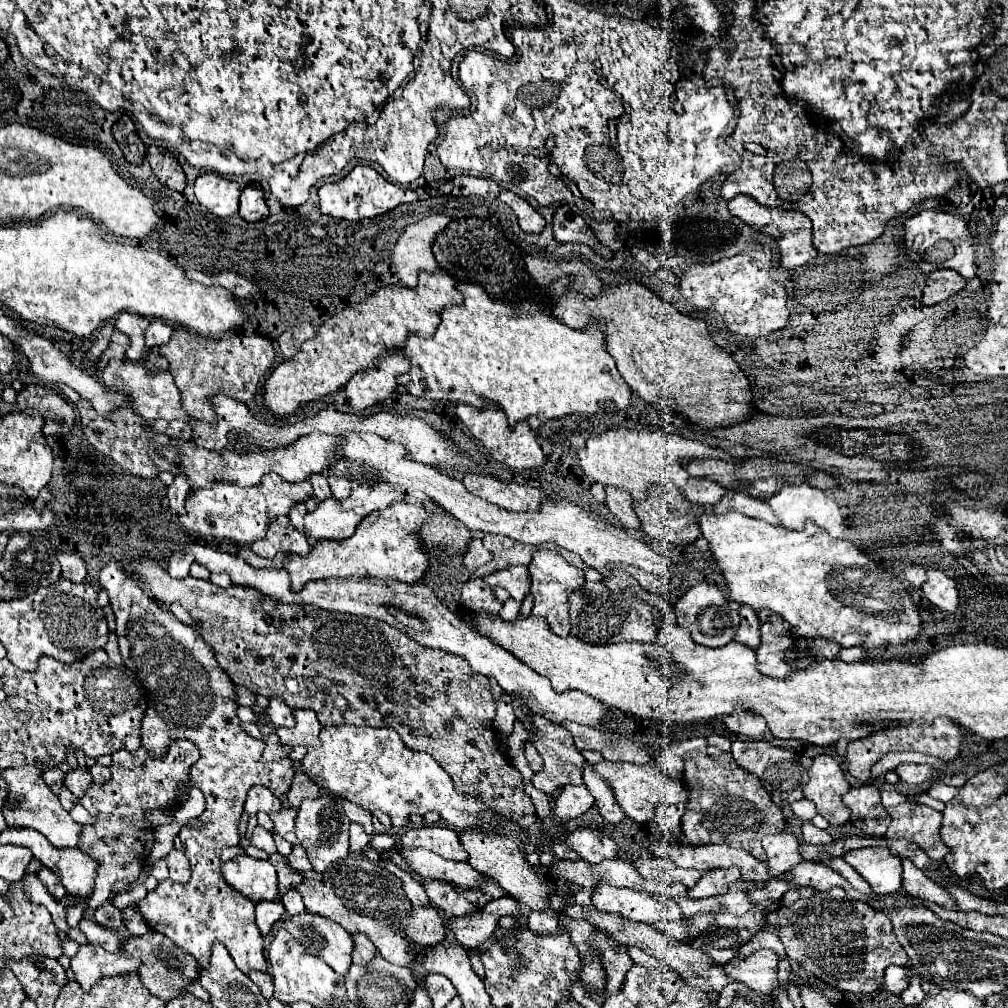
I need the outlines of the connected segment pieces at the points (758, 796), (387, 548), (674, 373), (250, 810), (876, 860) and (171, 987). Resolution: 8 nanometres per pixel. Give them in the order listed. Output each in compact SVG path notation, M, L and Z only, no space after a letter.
M713 746L697 752L687 752L683 760L683 776L693 786L693 798L681 818L685 840L693 846L725 844L733 848L743 848L757 860L765 862L767 856L761 840L765 834L779 834L785 828L785 820L781 808L773 804L761 780L755 774L743 770L731 754Z
M393 504L385 510L373 512L369 514L361 526L357 526L357 532L347 538L347 540L319 540L315 542L313 550L307 556L299 556L299 554L287 554L283 568L289 572L291 578L291 590L299 592L309 580L327 580L327 578L347 578L347 576L373 576L373 578L391 578L397 582L405 582L405 584L415 584L417 580L421 580L421 576L425 574L427 566L429 566L429 558L427 554L421 550L421 540L417 538L417 530L429 520L429 514L423 510L423 506L417 504Z
M559 278L553 284L553 292L557 294L557 300L553 302L551 314L557 320L565 322L569 328L583 330L589 326L593 318L605 322L607 350L615 360L619 374L631 386L631 390L637 392L645 402L681 412L685 418L689 418L691 422L703 428L731 426L731 424L743 422L749 416L751 398L753 398L749 382L741 372L741 368L737 366L737 362L711 340L703 320L677 312L675 306L667 304L657 294L653 294L651 290L635 282L611 286L605 290L605 294L599 294L597 298L581 298L581 294L569 294L567 278Z
M255 786L255 790L251 790L247 794L247 802L245 802L245 812L249 816L255 816L257 812L279 812L281 810L281 802L277 796L271 794L271 790L265 790L263 786Z
M859 848L843 854L849 862L873 888L875 894L883 896L901 888L903 868L901 858L891 854L887 848Z
M149 930L141 938L129 938L125 942L125 952L135 956L135 958L139 958L143 962L143 966L139 970L139 978L141 978L143 986L151 994L159 996L163 1002L169 1002L171 998L179 998L179 996L187 994L185 986L199 980L199 972L201 972L199 962L189 952L181 950L179 946L173 944L173 940L169 940L167 936L163 936L159 932Z

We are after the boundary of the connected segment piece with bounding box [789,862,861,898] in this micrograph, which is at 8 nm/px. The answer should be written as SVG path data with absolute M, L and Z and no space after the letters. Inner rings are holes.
M801 862L793 870L789 870L789 874L795 886L811 886L815 890L829 890L833 886L841 886L847 890L851 898L861 898L861 894L857 894L853 886L849 888L849 884L845 882L845 878L841 878L841 874L837 874L835 870L829 870L825 864Z

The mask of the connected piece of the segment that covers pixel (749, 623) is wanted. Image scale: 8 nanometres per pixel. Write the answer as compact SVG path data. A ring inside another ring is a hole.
M741 606L739 614L741 614L741 624L739 624L735 640L741 644L747 644L749 648L755 650L759 646L759 626L761 626L757 612L749 606Z

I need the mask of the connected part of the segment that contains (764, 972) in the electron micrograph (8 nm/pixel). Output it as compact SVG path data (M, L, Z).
M755 950L747 958L735 958L725 964L725 972L735 982L743 982L749 988L769 994L779 988L777 980L779 956L773 950Z

